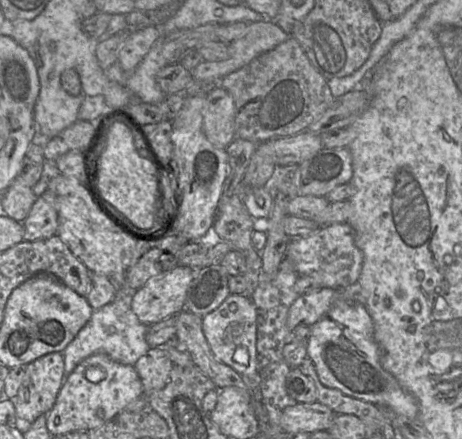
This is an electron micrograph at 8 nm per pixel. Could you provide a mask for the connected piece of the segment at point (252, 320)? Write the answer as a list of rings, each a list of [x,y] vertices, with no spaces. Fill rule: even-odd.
[[[230,294],[214,311],[202,318],[202,331],[213,355],[241,376],[257,371],[256,308],[249,296]]]

